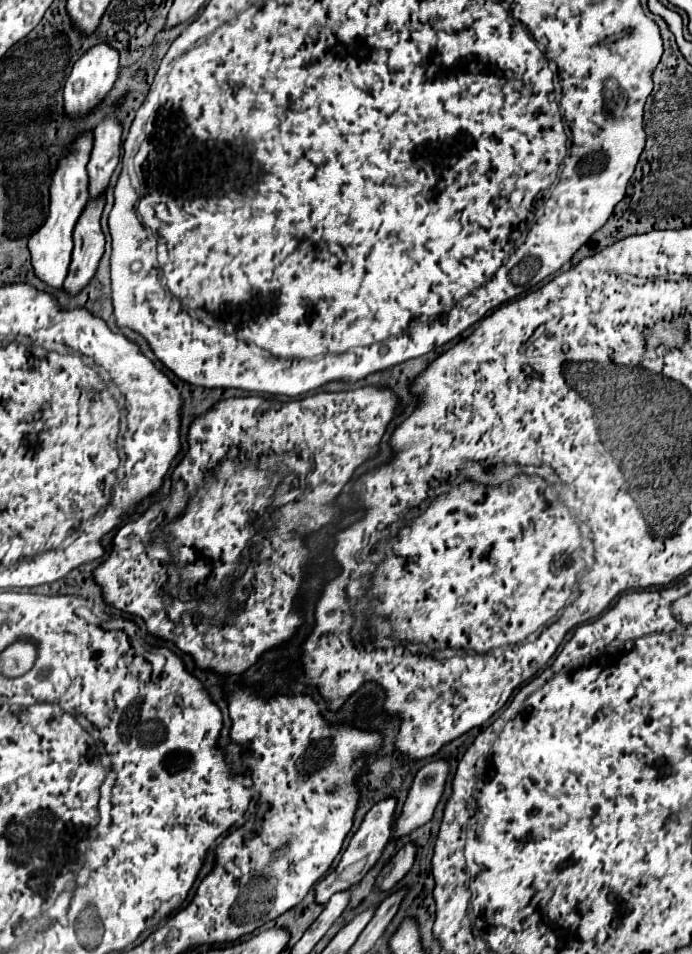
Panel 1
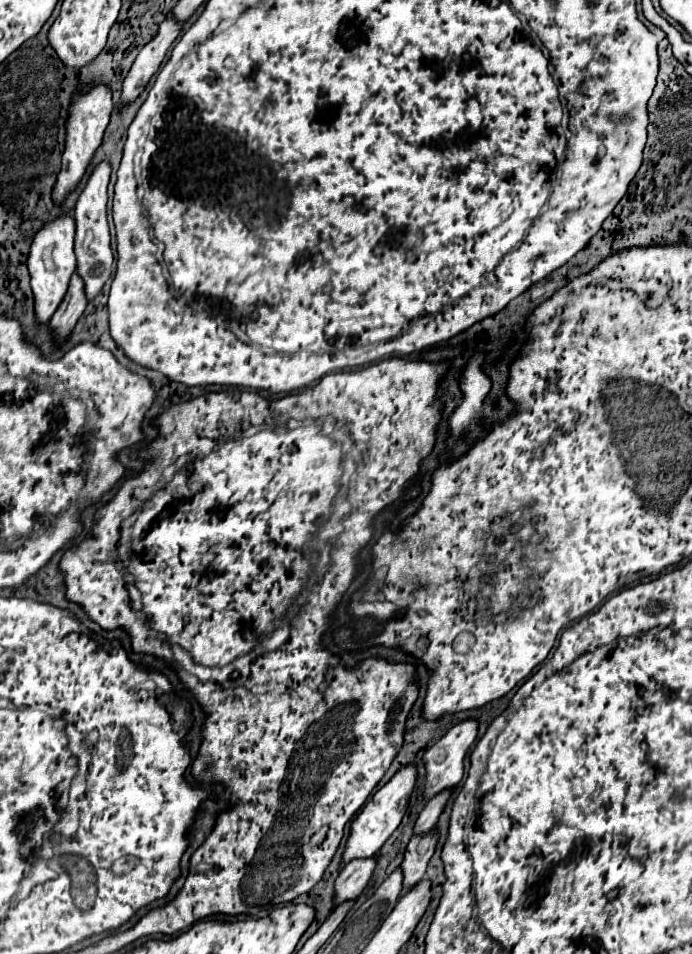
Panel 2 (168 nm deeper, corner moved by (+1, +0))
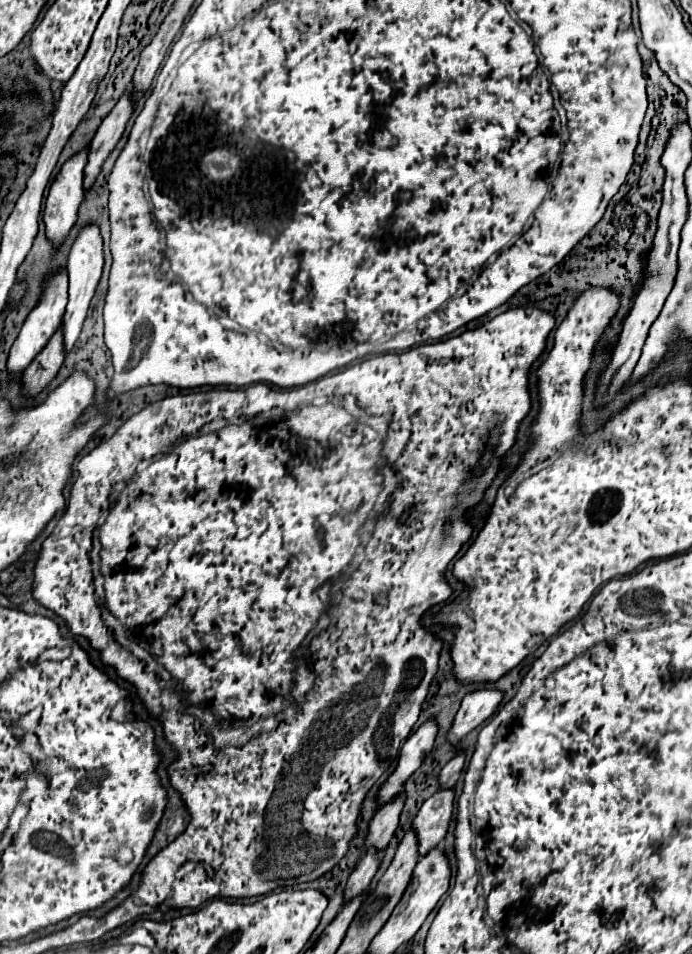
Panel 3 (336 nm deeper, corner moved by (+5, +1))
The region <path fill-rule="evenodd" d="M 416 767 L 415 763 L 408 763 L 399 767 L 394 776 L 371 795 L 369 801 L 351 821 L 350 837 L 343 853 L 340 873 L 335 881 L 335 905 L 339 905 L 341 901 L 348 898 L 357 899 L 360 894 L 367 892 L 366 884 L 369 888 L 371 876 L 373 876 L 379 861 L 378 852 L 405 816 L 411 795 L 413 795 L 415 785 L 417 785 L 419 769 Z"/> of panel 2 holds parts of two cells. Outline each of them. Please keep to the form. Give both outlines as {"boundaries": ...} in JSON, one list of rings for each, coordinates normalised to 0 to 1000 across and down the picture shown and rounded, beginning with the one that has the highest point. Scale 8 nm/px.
{"boundaries":[[[[590,800],[577,804],[569,813],[552,826],[543,828],[526,846],[522,847],[522,850],[513,854],[510,861],[507,861],[506,877],[496,894],[494,908],[500,907],[501,903],[512,901],[512,899],[533,898],[546,894],[553,885],[564,878],[564,875],[579,864],[594,839],[594,833],[600,828],[600,823],[603,823],[605,806],[601,804],[600,800]]],[[[546,894],[533,898],[512,899],[493,909],[484,923],[484,949],[503,941],[516,942],[520,937],[530,935],[536,918],[548,903]]]]}

